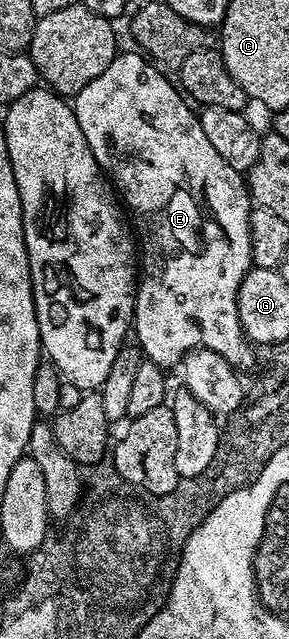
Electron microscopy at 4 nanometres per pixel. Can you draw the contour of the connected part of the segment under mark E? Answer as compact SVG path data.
M132 51L126 52L125 55L124 52L117 54L116 59L110 61L110 65L106 69L102 69L102 73L98 73L98 77L94 77L94 81L90 81L90 85L86 85L86 89L77 93L74 97L74 110L78 117L78 125L82 125L82 133L90 145L90 153L94 153L101 171L111 180L115 190L122 196L123 206L130 212L130 219L134 224L135 234L138 236L138 247L142 252L142 274L139 276L136 289L134 339L136 335L137 340L135 339L135 342L147 362L157 363L165 369L171 369L175 363L176 366L183 364L187 352L196 348L208 348L220 353L235 369L248 367L252 362L257 362L258 355L250 346L250 340L245 335L242 321L238 317L238 289L242 285L246 273L254 265L252 262L252 234L250 233L250 217L254 200L248 194L245 176L241 172L235 171L230 165L226 165L226 161L222 161L222 157L218 157L214 145L210 145L206 133L202 133L202 125L197 112L191 111L193 108L190 106L189 100L181 94L177 84L173 80L172 84L167 79L169 76L155 63L145 58L143 54Z

